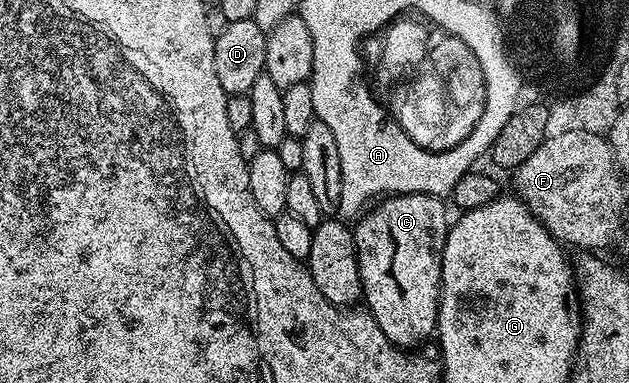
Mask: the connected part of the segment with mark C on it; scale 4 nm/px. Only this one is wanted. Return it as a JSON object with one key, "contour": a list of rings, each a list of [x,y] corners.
{"contour":[[[430,193],[386,195],[365,210],[352,226],[359,279],[364,308],[379,323],[383,335],[392,345],[406,351],[421,345],[434,336],[437,312],[441,302],[441,256],[449,234],[451,216],[445,210],[446,202]]]}

